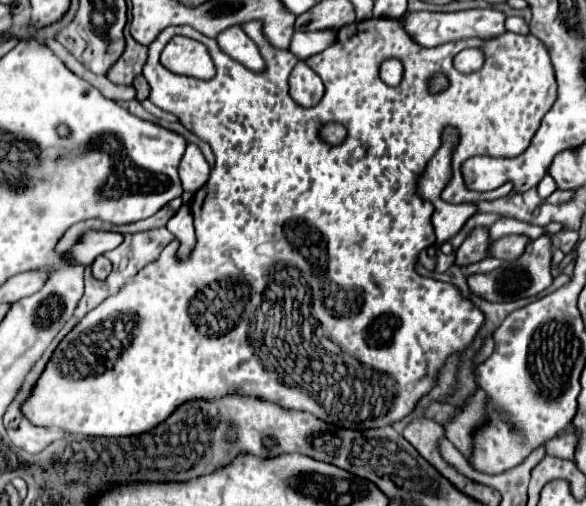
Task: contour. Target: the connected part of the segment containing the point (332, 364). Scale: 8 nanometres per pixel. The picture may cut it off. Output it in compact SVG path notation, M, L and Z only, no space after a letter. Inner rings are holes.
M370 18L370 20L362 20L362 22L354 22L348 24L344 28L338 30L336 42L326 48L320 54L314 54L306 60L306 64L322 78L326 92L324 98L312 106L312 108L302 108L298 106L286 92L286 80L292 72L292 68L296 66L298 58L288 52L288 50L276 50L268 44L268 40L262 34L262 24L252 20L246 22L244 32L248 34L248 38L258 46L264 62L266 62L266 72L256 74L250 72L248 68L244 68L240 62L232 60L230 56L226 56L224 52L220 52L216 40L202 36L200 32L196 32L190 26L172 26L166 28L148 48L134 42L130 38L130 34L126 34L126 48L118 60L120 64L120 84L132 84L132 80L138 74L144 74L152 92L150 92L150 100L160 106L162 110L168 110L172 114L176 114L180 118L180 122L194 132L196 136L200 136L202 140L206 140L212 146L212 152L216 156L216 164L210 172L210 180L200 188L200 192L196 192L194 196L194 204L198 202L200 208L192 210L194 216L194 228L196 228L196 244L190 252L188 258L180 260L178 258L178 240L172 240L160 254L160 258L152 264L148 264L144 270L140 270L120 292L118 296L110 296L106 298L98 308L90 310L58 344L58 348L54 350L52 358L48 360L44 372L40 374L38 382L34 384L30 396L22 402L20 410L22 414L36 426L56 426L64 432L70 434L84 434L84 436L106 436L106 438L118 438L118 436L136 436L142 432L152 430L154 426L158 426L160 422L164 422L180 404L192 400L192 398L218 398L224 394L250 394L250 396L258 396L264 400L272 400L278 402L280 406L288 408L288 410L304 410L304 412L312 412L316 418L328 422L328 424L336 424L336 426L360 426L360 428L380 428L386 424L392 424L396 420L400 420L402 416L408 416L416 402L434 386L436 380L436 370L440 368L440 364L448 358L448 354L454 352L462 352L472 340L474 334L480 330L480 326L484 324L484 314L474 308L474 304L466 298L460 296L460 292L452 286L452 284L444 284L432 278L422 278L416 274L414 264L416 264L416 256L420 254L422 248L428 248L430 244L436 242L434 238L434 228L430 226L430 216L434 212L434 206L424 200L418 192L416 192L416 180L420 180L420 172L424 172L428 160L436 154L436 148L440 148L442 144L442 132L444 128L456 128L460 130L460 140L456 144L456 148L452 150L452 180L448 180L444 192L442 192L442 200L450 202L450 204L466 204L466 202L480 202L480 200L496 200L506 196L512 190L512 182L502 184L500 188L492 190L492 192L470 192L462 180L460 174L460 166L464 160L472 158L472 156L496 156L496 158L516 158L520 156L528 146L532 136L536 134L540 120L544 118L544 114L552 108L554 100L556 100L556 80L554 80L554 68L550 64L550 56L544 48L544 44L528 34L514 34L514 32L504 32L496 38L488 38L488 40L480 40L480 38L466 38L466 40L458 40L458 42L448 42L444 46L436 46L436 48L422 48L416 42L412 42L408 38L408 34L404 32L400 20L394 18ZM172 36L190 36L196 42L202 42L210 56L212 62L216 66L216 76L214 80L194 80L194 78L186 78L186 76L178 76L168 72L162 64L160 64L160 52L162 48L168 44L168 40ZM468 46L474 46L478 50L484 52L484 66L472 74L460 74L452 60L458 52L466 50ZM386 58L398 58L404 64L404 78L398 86L390 88L386 86L380 76L378 76L378 68ZM436 72L444 72L450 80L448 90L440 92L440 94L430 94L428 92L428 80L432 74ZM326 122L340 122L346 126L348 130L348 138L344 140L344 144L340 146L328 146L318 138L318 128ZM336 348L340 348L344 354L354 356L360 366L362 366L362 374L368 374L370 368L370 378L346 378L342 376L342 372L346 374L348 368L346 364L340 362L340 356L336 354ZM70 352L88 352L88 360L94 360L94 366L102 366L100 374L92 374L92 376L84 376L78 378L76 372L88 372L90 366L80 366L74 372L68 372L68 356ZM386 376L394 380L394 384L386 384Z

